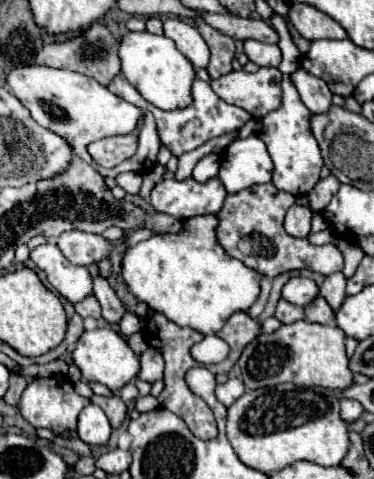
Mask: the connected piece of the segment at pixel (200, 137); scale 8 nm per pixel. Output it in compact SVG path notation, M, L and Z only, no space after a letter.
M121 73L109 83L109 91L115 93L115 95L119 95L119 97L125 99L125 101L137 105L139 109L151 111L153 117L155 117L155 121L157 121L157 131L159 131L159 137L161 137L163 145L165 145L175 157L181 157L183 153L197 149L199 145L207 143L207 141L213 139L213 137L231 133L231 131L235 131L235 129L241 129L241 127L251 119L251 115L249 115L245 109L239 109L239 107L235 107L235 105L227 105L223 99L219 99L219 97L213 93L213 89L211 89L209 83L199 81L199 79L193 81L193 89L191 89L193 103L187 105L187 107L183 107L183 109L173 109L173 111L163 111L163 109L157 109L155 105L147 103L147 101L139 95L139 91L137 91Z

